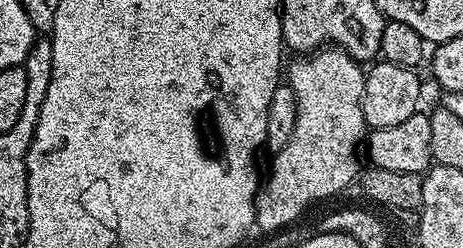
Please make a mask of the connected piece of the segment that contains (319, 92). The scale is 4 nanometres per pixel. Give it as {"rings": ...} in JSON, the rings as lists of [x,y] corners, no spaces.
{"rings":[[[326,46],[316,52],[298,55],[297,60],[288,61],[287,83],[295,90],[297,113],[295,114],[295,131],[291,142],[283,146],[273,157],[269,168],[269,177],[264,177],[257,193],[256,227],[265,232],[276,228],[285,228],[304,208],[312,206],[316,200],[325,200],[336,192],[348,189],[353,184],[359,171],[357,151],[362,151],[363,141],[367,136],[367,125],[363,118],[363,86],[365,72],[362,65],[336,46]]]}

